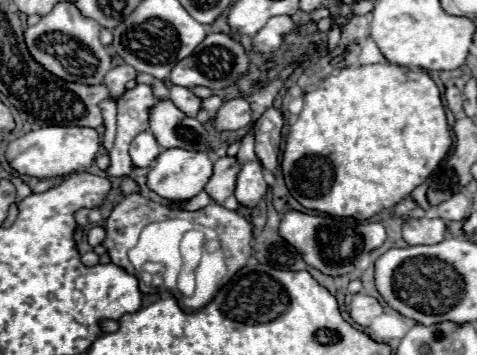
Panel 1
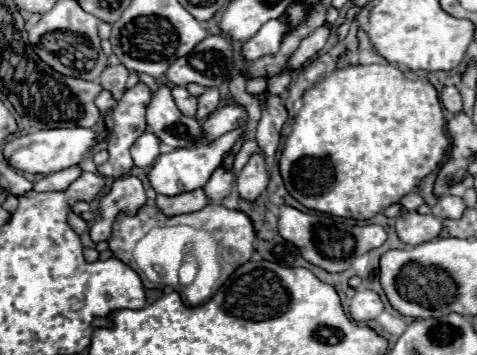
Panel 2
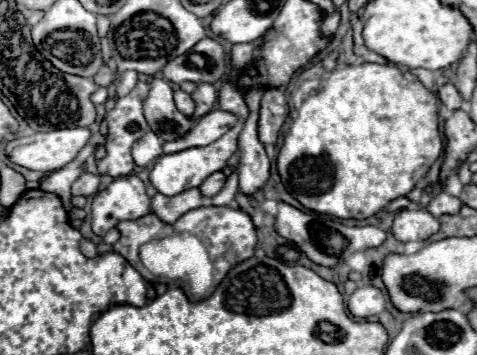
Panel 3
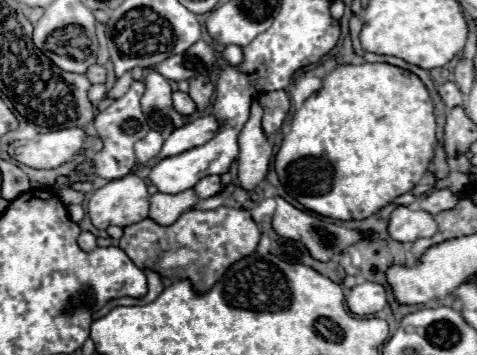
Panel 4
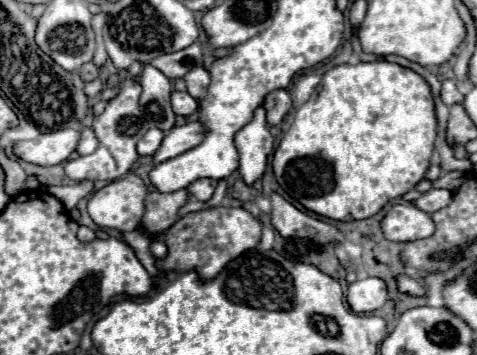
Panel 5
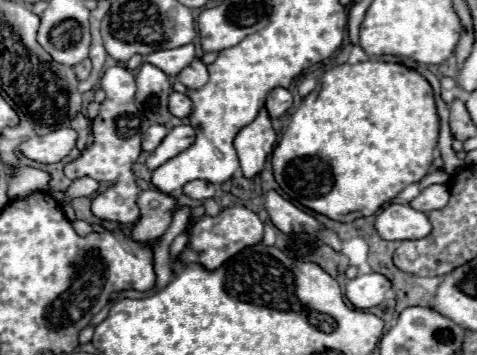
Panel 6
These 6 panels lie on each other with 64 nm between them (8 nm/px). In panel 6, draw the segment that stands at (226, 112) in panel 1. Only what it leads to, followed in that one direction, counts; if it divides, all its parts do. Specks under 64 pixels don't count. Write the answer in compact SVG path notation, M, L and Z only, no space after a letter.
M190 124L184 126L176 126L172 128L166 138L160 142L160 146L146 158L146 166L150 170L158 168L160 164L164 164L166 160L178 156L180 152L184 152L186 148L192 146L192 140L196 138L196 128L192 128Z

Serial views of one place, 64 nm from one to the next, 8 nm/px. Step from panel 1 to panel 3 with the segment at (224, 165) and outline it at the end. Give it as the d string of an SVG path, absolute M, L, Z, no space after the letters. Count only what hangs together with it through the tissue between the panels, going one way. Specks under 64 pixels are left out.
M214 172L212 176L208 176L204 182L202 182L202 186L200 186L200 192L202 192L202 196L216 196L222 188L224 188L224 184L226 184L226 176L224 176L224 172Z

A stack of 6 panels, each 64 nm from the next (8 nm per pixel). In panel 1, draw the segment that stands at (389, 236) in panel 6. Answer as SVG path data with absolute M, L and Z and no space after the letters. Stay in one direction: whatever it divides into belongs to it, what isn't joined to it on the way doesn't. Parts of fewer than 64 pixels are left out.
M420 218L420 220L408 220L402 228L404 240L410 246L416 244L438 244L448 234L448 224L440 218Z

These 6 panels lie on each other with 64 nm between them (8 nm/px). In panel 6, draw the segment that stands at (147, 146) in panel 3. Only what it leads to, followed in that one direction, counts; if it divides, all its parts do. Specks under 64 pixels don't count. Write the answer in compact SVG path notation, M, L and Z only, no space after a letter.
M154 124L148 128L144 140L142 140L142 150L144 152L152 152L156 150L156 146L164 140L164 136L168 134L168 128L166 126L160 126L160 124Z

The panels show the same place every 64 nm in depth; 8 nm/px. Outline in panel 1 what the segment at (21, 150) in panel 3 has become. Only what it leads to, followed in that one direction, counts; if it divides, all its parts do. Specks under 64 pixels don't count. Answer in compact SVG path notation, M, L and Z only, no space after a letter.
M46 126L24 134L6 148L6 160L20 176L34 178L58 178L74 172L88 170L100 150L100 134L94 128L80 126Z

